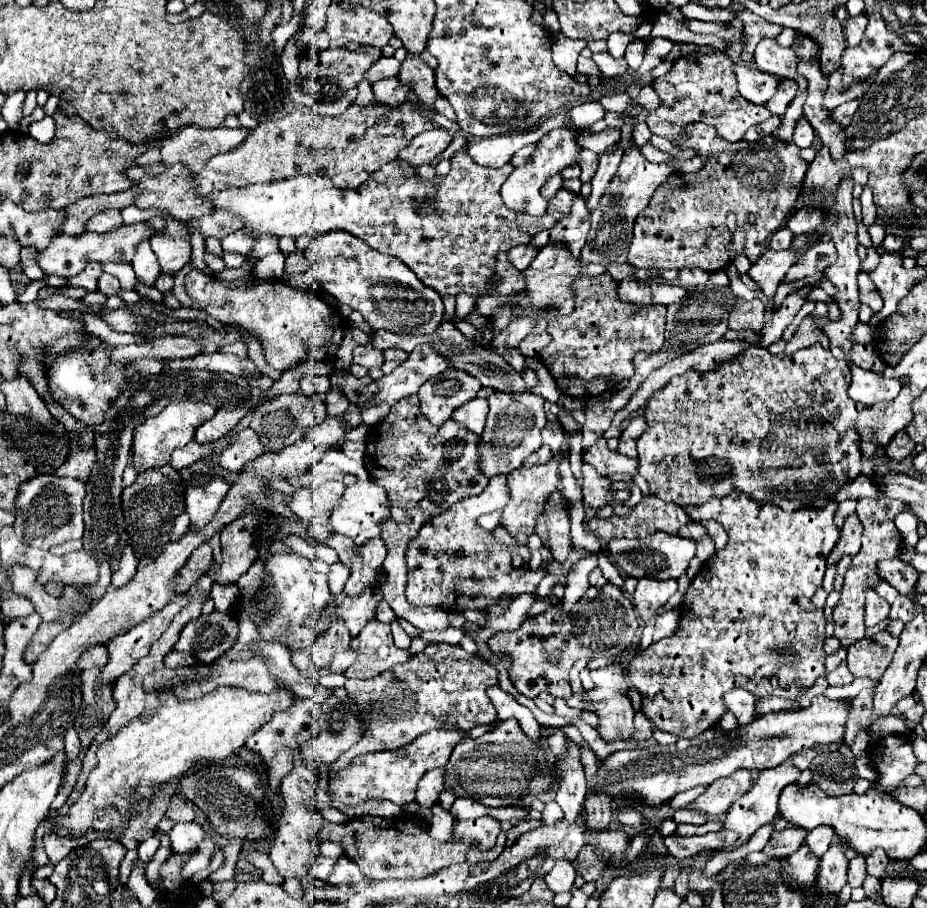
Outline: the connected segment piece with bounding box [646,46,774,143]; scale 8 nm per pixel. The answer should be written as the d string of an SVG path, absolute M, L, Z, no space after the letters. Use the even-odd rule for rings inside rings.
M700 46L698 52L680 58L678 64L652 82L652 88L662 100L660 108L650 111L647 116L646 124L652 134L674 143L682 136L684 124L706 122L714 126L724 140L738 142L744 138L750 126L758 126L772 118L774 114L770 114L770 110L754 102L746 102L746 98L738 94L732 68L732 62L714 46ZM652 120L658 120L658 126L654 126Z

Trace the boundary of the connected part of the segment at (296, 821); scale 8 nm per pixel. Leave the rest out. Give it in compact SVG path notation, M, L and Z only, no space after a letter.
M294 750L294 768L280 780L280 792L282 792L282 798L284 798L284 814L278 822L276 840L274 840L270 854L268 854L270 860L274 862L274 866L278 868L278 872L284 878L310 874L312 860L320 854L320 844L314 842L314 836L320 830L322 816L308 808L308 804L314 802L314 790L312 790L314 782L316 782L316 776L308 768L308 762L304 760L302 752Z

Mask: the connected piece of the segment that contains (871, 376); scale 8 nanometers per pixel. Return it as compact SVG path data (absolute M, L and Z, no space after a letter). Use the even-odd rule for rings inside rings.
M852 366L850 372L852 372L852 382L848 394L856 404L868 406L876 402L894 400L900 392L898 380L888 380L882 374L874 374L872 370L862 370L860 366Z

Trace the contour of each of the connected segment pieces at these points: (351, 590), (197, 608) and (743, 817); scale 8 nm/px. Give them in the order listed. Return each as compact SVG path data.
M332 534L328 538L328 546L334 546L340 560L352 568L352 574L344 586L346 596L358 596L364 588L370 586L374 578L374 570L382 566L382 540L372 538L362 546L350 542L350 538L342 534Z
M190 588L186 594L184 594L186 598L188 598L188 604L174 616L174 620L172 620L172 624L166 628L166 632L150 646L150 652L148 652L148 656L144 656L144 658L140 658L126 674L122 674L118 680L116 680L116 686L114 686L114 700L116 700L116 710L112 712L112 716L110 716L110 720L108 720L108 734L116 734L116 730L118 728L122 728L124 724L128 724L132 718L138 718L138 716L142 716L144 712L148 712L148 710L152 710L152 708L156 708L158 704L158 696L156 696L156 692L142 692L142 680L144 680L144 676L146 674L150 674L154 668L158 668L158 666L162 666L164 662L164 654L166 652L170 652L172 648L174 648L174 644L176 644L176 640L178 640L178 636L180 636L180 632L182 632L182 628L192 620L192 618L198 618L200 616L200 612L202 612L202 606L204 604L194 604L196 600L200 600L200 592L198 592L198 588Z
M786 760L782 762L780 766L776 768L768 768L768 770L762 770L758 772L758 778L754 780L754 786L742 796L738 798L738 802L734 802L730 806L730 810L726 810L726 814L722 816L722 822L724 822L724 828L726 830L734 830L738 832L738 840L732 844L732 846L726 846L726 848L720 848L716 852L730 852L730 850L736 850L740 846L744 846L752 834L766 822L770 822L774 818L774 814L778 812L778 794L782 792L784 786L788 786L790 782L796 782L796 778L800 776L800 770L794 768L792 760Z

